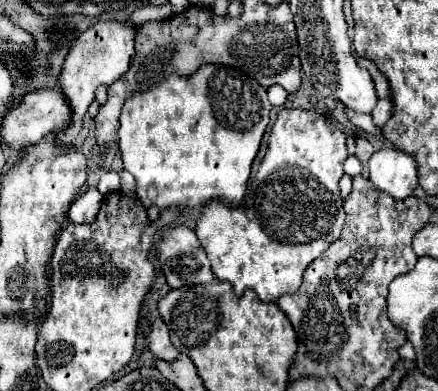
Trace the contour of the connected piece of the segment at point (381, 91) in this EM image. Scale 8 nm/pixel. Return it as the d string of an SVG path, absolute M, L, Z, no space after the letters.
M380 69L370 71L370 75L372 75L372 79L374 79L374 85L376 85L376 93L378 93L378 97L380 97L380 99L382 99L382 97L388 97L388 95L390 95L390 83L388 83L388 79L380 73Z

